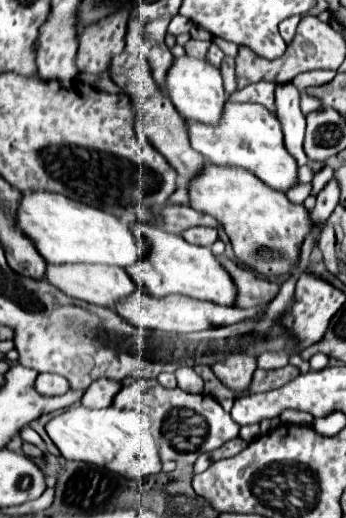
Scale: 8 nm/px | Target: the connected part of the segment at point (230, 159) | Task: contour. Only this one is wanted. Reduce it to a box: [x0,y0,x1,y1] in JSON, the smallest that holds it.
[186,102,298,192]

